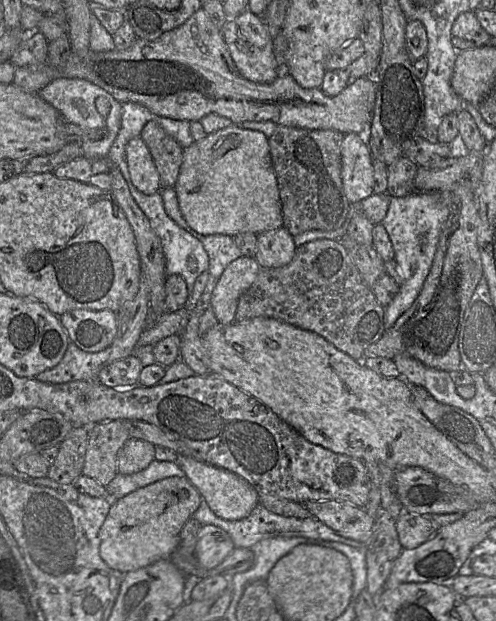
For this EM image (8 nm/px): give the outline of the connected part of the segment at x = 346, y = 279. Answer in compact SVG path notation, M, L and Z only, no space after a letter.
M319 239L296 249L294 259L277 268L261 267L252 286L238 300L235 321L256 317L280 320L315 332L354 360L385 331L384 307L362 280L346 249L337 240Z

